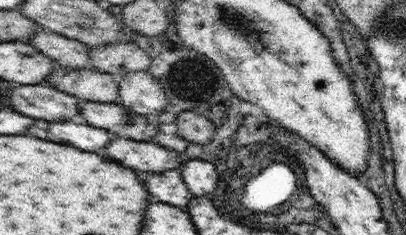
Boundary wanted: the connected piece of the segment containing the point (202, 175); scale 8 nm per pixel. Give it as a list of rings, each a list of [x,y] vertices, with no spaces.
[[[191,159],[181,165],[181,175],[189,191],[195,196],[213,195],[217,191],[217,169],[213,163]]]

